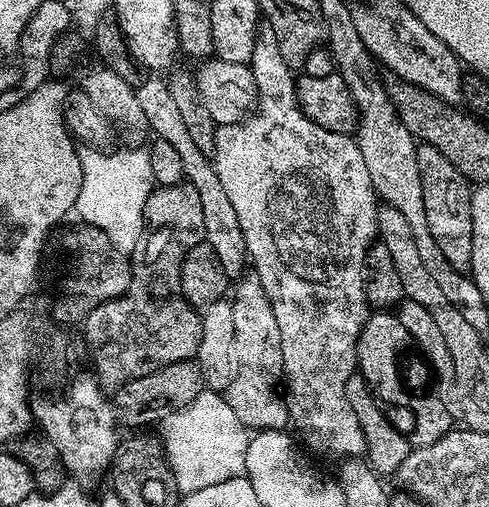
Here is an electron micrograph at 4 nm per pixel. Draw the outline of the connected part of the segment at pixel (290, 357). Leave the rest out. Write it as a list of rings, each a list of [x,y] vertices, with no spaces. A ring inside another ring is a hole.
[[[267,23],[261,24],[256,32],[254,43],[254,55],[250,62],[250,68],[256,84],[256,108],[254,112],[242,121],[235,121],[229,125],[217,125],[214,135],[214,149],[211,153],[212,165],[216,168],[218,179],[222,179],[222,187],[226,191],[230,203],[234,206],[234,212],[238,214],[238,227],[242,227],[242,239],[246,239],[246,251],[248,260],[254,275],[262,283],[266,295],[270,299],[270,307],[274,311],[274,319],[278,319],[278,335],[282,335],[282,363],[284,364],[283,392],[286,394],[288,407],[288,420],[294,426],[304,432],[304,437],[316,449],[329,453],[335,459],[356,459],[364,453],[366,439],[362,435],[362,427],[358,423],[358,415],[350,407],[346,400],[346,379],[350,379],[352,373],[357,372],[356,348],[358,347],[358,335],[366,323],[370,312],[368,296],[366,295],[366,262],[368,249],[377,240],[378,234],[378,198],[376,189],[370,183],[370,171],[366,171],[366,162],[362,159],[362,151],[356,146],[355,140],[349,134],[326,131],[326,127],[318,127],[300,110],[296,102],[297,78],[292,77],[293,66],[282,59],[278,51],[278,38],[274,36],[274,27]]]

